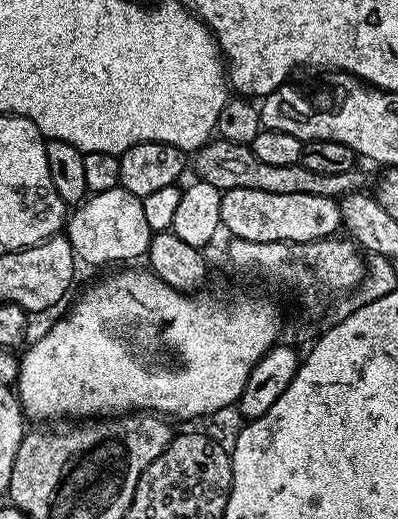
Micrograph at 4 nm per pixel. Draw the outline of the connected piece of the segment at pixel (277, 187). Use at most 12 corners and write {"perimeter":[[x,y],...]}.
{"perimeter":[[212,139],[194,176],[219,190],[338,199],[368,188],[362,168],[276,167],[251,146]]}

